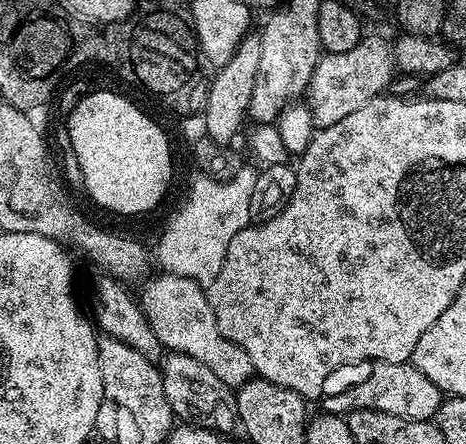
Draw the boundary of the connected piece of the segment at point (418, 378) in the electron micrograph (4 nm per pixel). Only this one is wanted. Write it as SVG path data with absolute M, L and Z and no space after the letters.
M377 361L365 382L323 399L323 409L329 414L347 416L353 410L380 410L383 414L393 414L397 420L428 420L435 415L442 401L442 391L430 379L408 362Z

